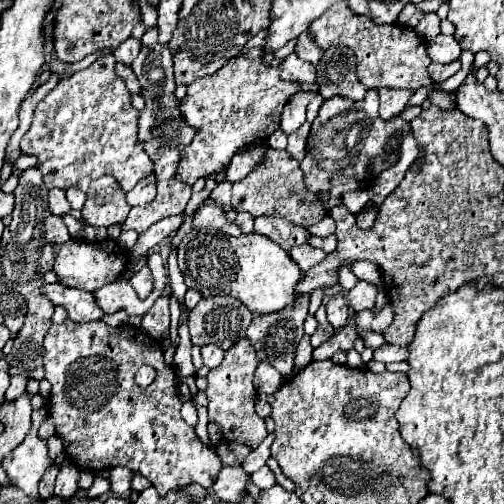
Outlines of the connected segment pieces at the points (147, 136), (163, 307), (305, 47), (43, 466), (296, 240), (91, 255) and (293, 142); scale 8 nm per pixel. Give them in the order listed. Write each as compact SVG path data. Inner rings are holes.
M156 43L154 47L144 47L140 51L140 55L134 59L132 69L142 85L142 95L146 99L146 109L140 113L140 141L148 153L148 157L154 163L154 173L158 179L158 193L154 197L154 201L146 203L146 205L138 205L130 211L128 219L124 221L124 229L134 229L138 233L144 233L150 225L154 225L156 221L176 215L180 211L184 211L186 203L190 201L190 187L188 185L180 185L176 181L176 165L180 159L180 153L184 151L184 145L188 145L194 137L194 129L188 127L184 123L184 119L180 117L180 103L174 99L174 71L172 71L172 53L168 49L166 43Z
M168 295L160 297L152 305L152 309L144 315L144 319L142 319L142 329L152 339L162 339L162 333L170 327L170 311L168 311L168 305L170 305L170 297Z
M304 31L304 35L298 37L298 45L296 45L296 55L302 57L304 61L312 61L318 63L318 57L322 55L322 49L312 41L310 31Z
M46 409L32 413L32 427L28 437L2 461L2 467L6 469L12 485L22 489L32 499L39 498L38 483L44 471L52 465L46 439L38 437L38 427L44 417L48 417Z
M266 215L254 219L254 233L272 239L284 251L288 251L292 245L308 243L310 237L310 233L304 227L294 225L286 217L266 217Z
M70 239L68 243L54 249L54 253L56 253L54 271L58 273L62 285L84 289L84 291L92 293L92 291L100 289L102 285L116 281L122 275L122 271L128 267L130 255L128 255L128 251L124 251L124 253L122 251L124 249L112 239L106 239L102 243L88 243L82 239Z
M304 123L296 133L292 133L288 137L288 153L296 159L296 161L302 161L304 155L306 155L306 139L308 139L308 133L310 133L310 123Z

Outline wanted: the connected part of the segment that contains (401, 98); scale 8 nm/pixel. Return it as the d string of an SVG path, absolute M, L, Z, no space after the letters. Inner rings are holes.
M382 89L380 91L380 117L384 121L396 117L414 95L414 89Z

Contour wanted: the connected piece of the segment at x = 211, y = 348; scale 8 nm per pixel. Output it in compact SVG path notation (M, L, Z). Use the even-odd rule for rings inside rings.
M204 345L204 347L202 347L202 359L204 359L204 365L206 365L206 367L214 369L214 367L218 367L218 365L222 363L222 359L224 359L224 349L218 347L218 345Z

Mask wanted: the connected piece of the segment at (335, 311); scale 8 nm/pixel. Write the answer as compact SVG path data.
M342 293L334 295L334 297L326 303L326 309L328 309L328 323L330 323L334 329L340 329L340 327L346 325L350 311L348 311L348 301L346 301L346 297L344 297Z

